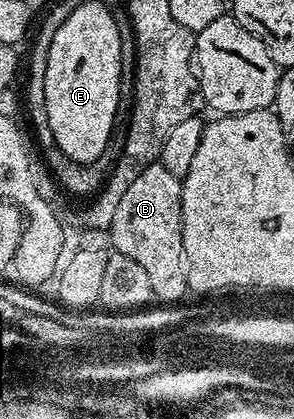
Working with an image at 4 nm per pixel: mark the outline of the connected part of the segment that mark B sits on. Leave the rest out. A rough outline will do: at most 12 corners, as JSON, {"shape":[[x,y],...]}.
{"shape":[[146,167],[123,193],[111,248],[153,298],[190,293],[181,178]]}

